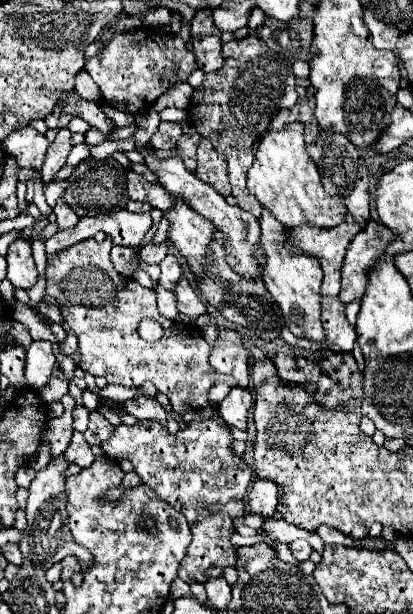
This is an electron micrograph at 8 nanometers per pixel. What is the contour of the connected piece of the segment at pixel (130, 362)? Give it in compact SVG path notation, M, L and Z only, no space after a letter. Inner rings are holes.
M85 239L79 245L63 249L57 257L49 257L45 267L47 287L43 301L59 307L63 317L61 327L77 335L83 371L125 387L141 387L141 381L153 381L153 385L169 397L177 413L209 407L207 391L213 383L225 381L233 387L237 381L217 373L207 363L211 347L203 339L199 327L195 329L189 323L179 325L177 321L165 319L157 311L153 289L145 289L137 281L115 271L109 259L111 247L111 239L105 239L101 245L95 239ZM141 319L159 321L165 329L163 339L157 343L143 341L137 333Z

